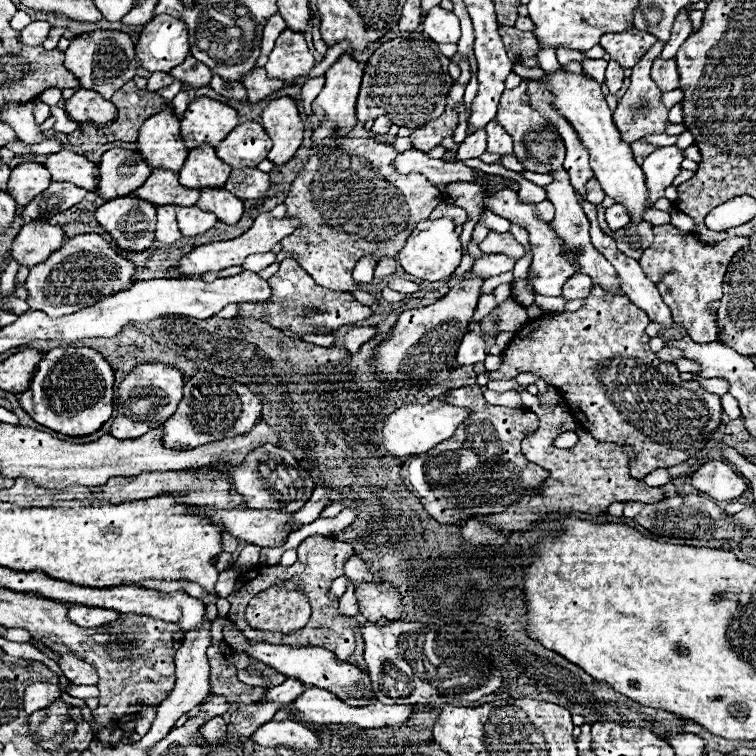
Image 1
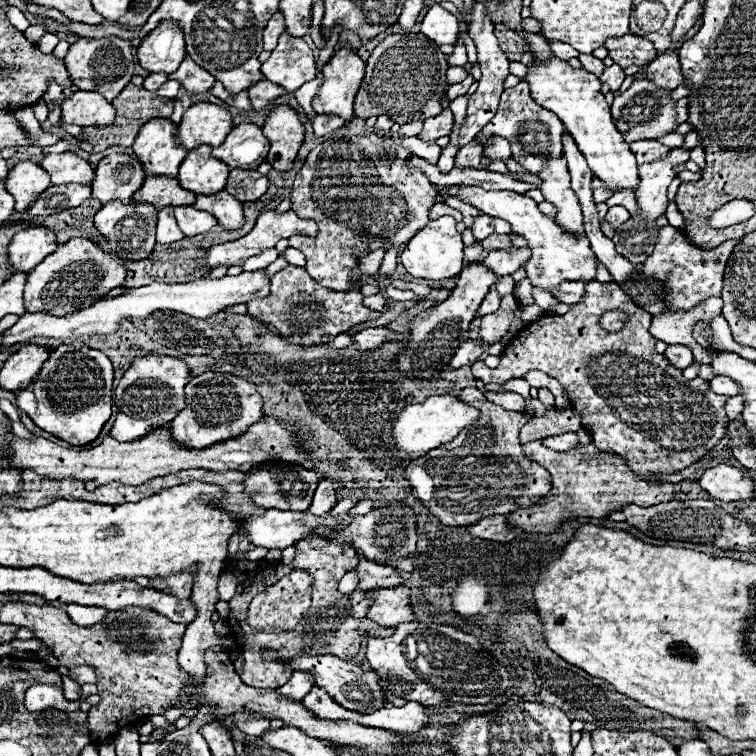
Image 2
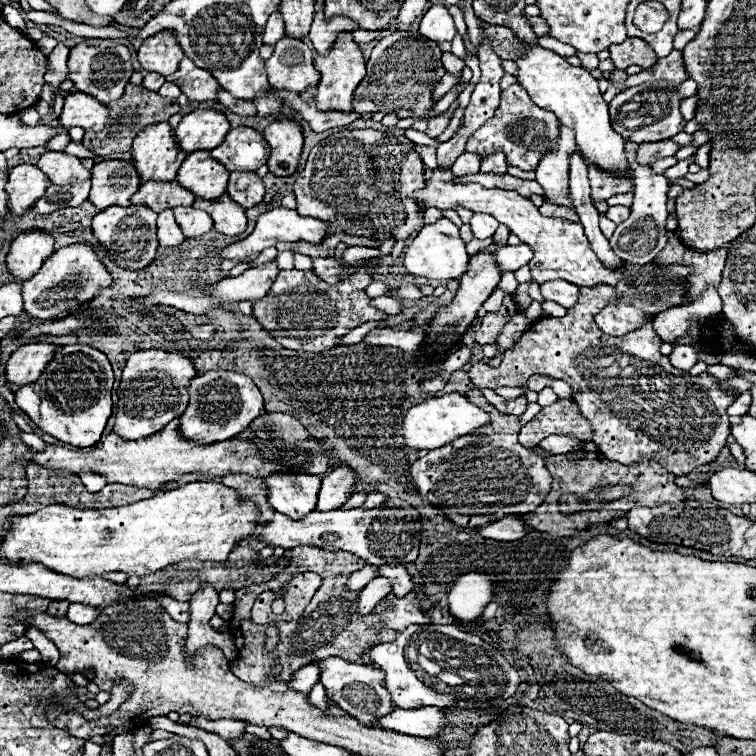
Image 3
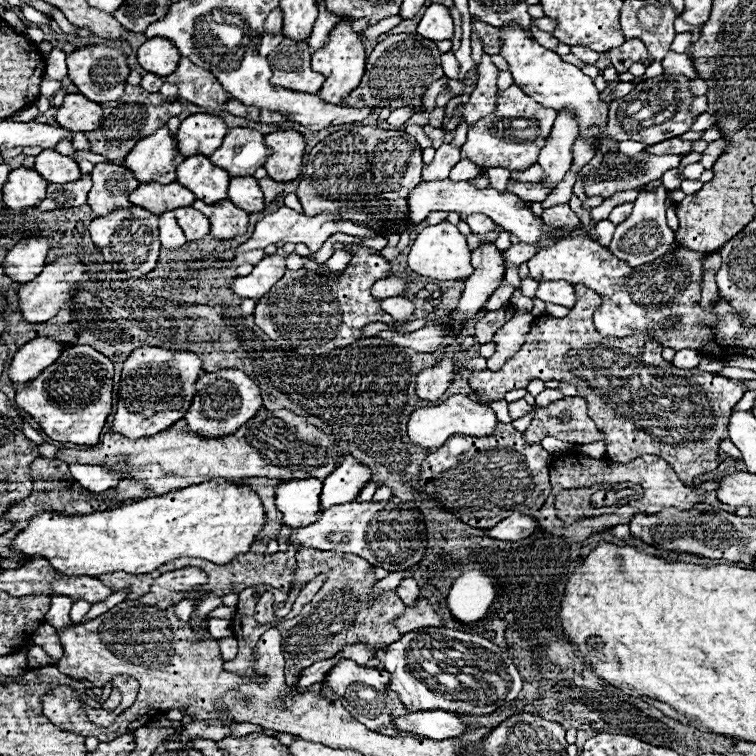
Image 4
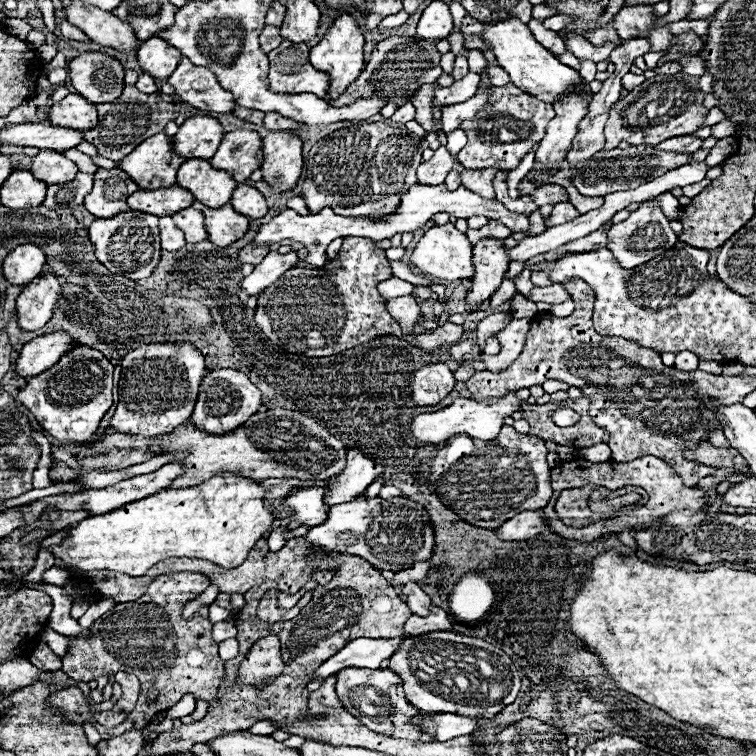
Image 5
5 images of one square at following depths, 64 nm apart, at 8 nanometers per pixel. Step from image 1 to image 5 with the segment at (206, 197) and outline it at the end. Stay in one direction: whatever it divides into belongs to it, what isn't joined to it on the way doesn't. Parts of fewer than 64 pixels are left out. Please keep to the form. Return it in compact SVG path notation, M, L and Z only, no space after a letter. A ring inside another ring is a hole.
M194 202L194 208L206 216L208 238L218 248L228 248L232 242L240 240L248 232L248 216L238 214L230 204L222 208L206 208Z

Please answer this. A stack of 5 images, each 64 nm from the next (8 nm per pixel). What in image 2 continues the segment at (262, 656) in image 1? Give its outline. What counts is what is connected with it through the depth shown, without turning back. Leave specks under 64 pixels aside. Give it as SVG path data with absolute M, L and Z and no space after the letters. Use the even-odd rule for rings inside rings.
M324 654L324 656L302 656L302 658L290 660L288 664L294 670L312 670L314 672L314 682L318 686L326 688L326 692L334 698L334 702L338 702L346 710L354 710L358 714L370 714L370 712L386 706L382 688L378 684L378 674L374 670L364 670L360 664L340 660L340 658L332 656L332 654Z

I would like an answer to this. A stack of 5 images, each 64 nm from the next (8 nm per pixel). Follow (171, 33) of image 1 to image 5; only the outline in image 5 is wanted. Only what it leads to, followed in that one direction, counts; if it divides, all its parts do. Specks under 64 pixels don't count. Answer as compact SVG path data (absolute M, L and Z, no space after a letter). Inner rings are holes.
M154 36L150 40L146 40L140 48L138 48L138 64L140 68L158 78L158 80L164 80L164 78L170 78L170 74L176 70L178 62L182 60L182 54L170 46L166 40Z

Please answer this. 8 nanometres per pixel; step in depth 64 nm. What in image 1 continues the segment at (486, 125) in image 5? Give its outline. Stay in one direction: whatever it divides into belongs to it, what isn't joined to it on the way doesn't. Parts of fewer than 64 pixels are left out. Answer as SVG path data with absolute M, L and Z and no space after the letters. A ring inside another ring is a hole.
M526 82L516 86L514 90L504 90L504 94L500 98L496 122L512 136L514 156L518 158L518 162L522 162L522 166L530 172L546 174L546 172L562 166L566 150L564 150L564 142L562 142L558 130L542 114L538 114L538 110L534 110L530 106L530 98L528 98L526 92L528 92Z

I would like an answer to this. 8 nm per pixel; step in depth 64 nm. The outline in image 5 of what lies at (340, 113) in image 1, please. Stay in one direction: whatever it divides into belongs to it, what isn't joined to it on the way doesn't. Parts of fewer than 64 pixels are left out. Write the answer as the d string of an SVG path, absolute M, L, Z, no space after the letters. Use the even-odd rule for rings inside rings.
M340 14L338 18L334 18L334 22L330 24L330 28L324 32L322 40L310 48L310 62L314 68L326 72L330 76L330 90L328 90L328 98L336 100L362 72L364 68L364 36L360 26L356 24L352 14Z

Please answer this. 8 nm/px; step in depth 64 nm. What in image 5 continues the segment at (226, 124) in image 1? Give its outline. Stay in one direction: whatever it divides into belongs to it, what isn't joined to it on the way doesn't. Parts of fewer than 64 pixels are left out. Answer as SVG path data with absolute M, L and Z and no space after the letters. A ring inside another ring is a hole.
M194 116L188 118L174 136L174 152L186 160L202 158L210 160L220 146L224 128L216 118Z

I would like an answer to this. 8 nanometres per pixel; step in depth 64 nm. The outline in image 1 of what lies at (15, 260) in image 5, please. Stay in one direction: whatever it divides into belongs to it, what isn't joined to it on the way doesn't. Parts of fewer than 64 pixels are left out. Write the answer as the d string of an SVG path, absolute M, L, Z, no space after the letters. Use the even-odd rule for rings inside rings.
M32 220L22 226L22 230L16 234L10 256L20 266L34 266L38 262L44 262L54 250L62 246L62 228L52 226L48 222Z

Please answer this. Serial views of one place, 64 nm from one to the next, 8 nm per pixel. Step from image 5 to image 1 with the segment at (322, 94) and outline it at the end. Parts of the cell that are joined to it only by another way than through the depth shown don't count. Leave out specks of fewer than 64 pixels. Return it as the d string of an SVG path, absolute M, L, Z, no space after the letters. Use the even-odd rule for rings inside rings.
M284 30L280 34L264 66L270 78L284 82L294 82L296 78L308 76L312 68L314 68L314 56L304 40L304 34L296 34L292 30Z

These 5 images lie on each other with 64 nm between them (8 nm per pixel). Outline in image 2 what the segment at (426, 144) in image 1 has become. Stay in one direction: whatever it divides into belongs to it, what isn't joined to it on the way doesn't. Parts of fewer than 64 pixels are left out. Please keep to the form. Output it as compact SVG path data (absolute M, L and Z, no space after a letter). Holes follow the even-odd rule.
M468 76L464 82L460 82L460 84L452 84L452 86L448 88L446 96L448 96L448 98L456 98L456 96L466 94L466 90L470 88L470 84L472 84L472 82L474 82L474 78L472 78L472 76ZM444 108L438 116L424 120L424 130L418 134L420 140L424 142L434 142L440 136L448 136L454 124L454 116L450 108Z

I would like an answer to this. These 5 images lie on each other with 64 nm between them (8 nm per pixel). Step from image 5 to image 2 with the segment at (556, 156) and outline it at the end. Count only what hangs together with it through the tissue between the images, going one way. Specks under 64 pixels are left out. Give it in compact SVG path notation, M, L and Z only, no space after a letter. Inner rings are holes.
M556 158L556 160L548 160L542 168L542 172L538 172L540 180L542 180L542 194L546 198L546 202L552 202L558 208L558 222L564 230L576 232L576 234L584 234L584 224L582 224L582 212L578 206L578 198L574 194L574 190L570 188L570 174L566 170L566 160Z

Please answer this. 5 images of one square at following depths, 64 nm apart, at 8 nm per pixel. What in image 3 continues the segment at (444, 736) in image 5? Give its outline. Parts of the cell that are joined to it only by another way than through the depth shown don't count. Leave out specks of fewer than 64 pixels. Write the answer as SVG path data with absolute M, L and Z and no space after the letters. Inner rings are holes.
M436 706L408 708L408 710L396 708L388 716L382 716L378 726L392 730L392 732L396 730L396 732L410 734L410 736L430 738L430 736L438 736L446 726L450 726L450 720Z

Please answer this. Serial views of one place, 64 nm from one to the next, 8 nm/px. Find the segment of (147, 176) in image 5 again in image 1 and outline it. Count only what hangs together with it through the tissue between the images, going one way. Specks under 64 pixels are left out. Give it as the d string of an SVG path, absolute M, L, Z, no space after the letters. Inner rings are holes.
M172 110L148 118L140 128L136 146L138 154L142 154L152 170L162 168L178 172L188 154L180 136L180 120Z

